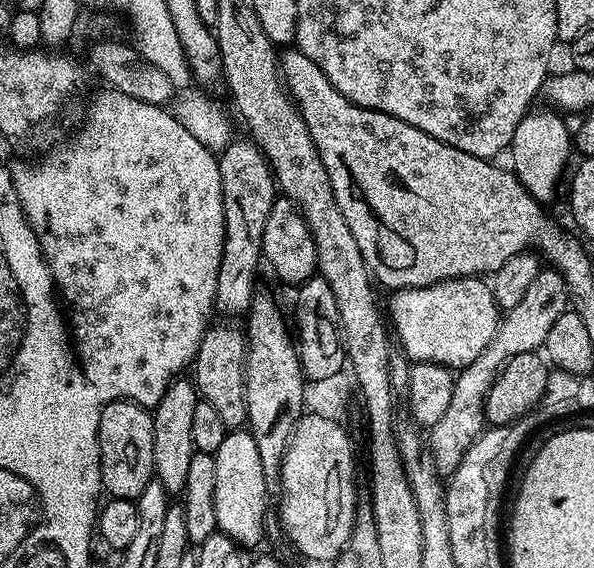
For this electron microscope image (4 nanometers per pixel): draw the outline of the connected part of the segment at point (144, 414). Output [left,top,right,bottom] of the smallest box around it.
[100,402,154,500]

